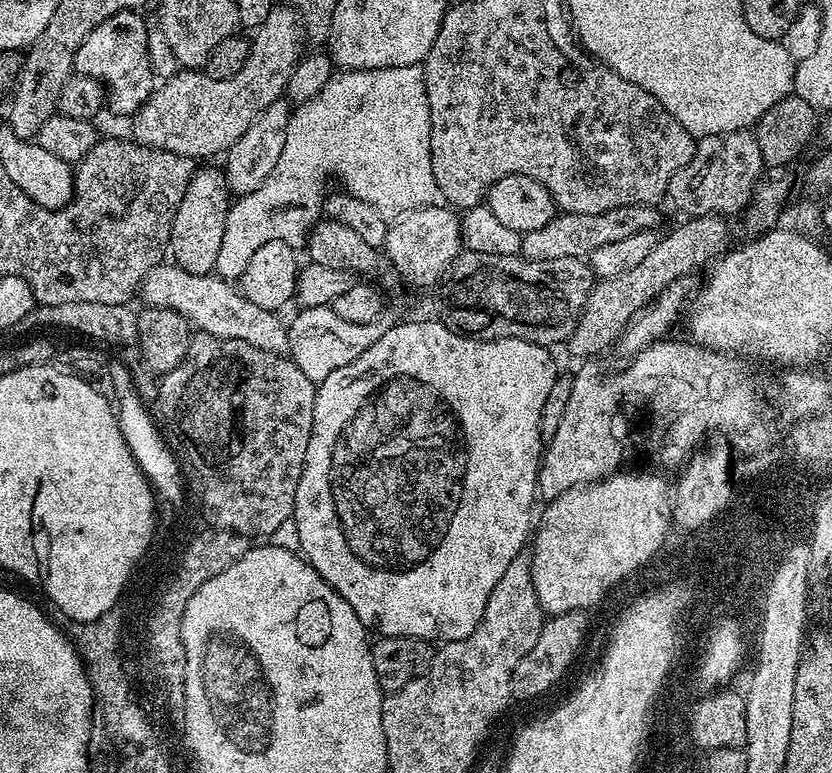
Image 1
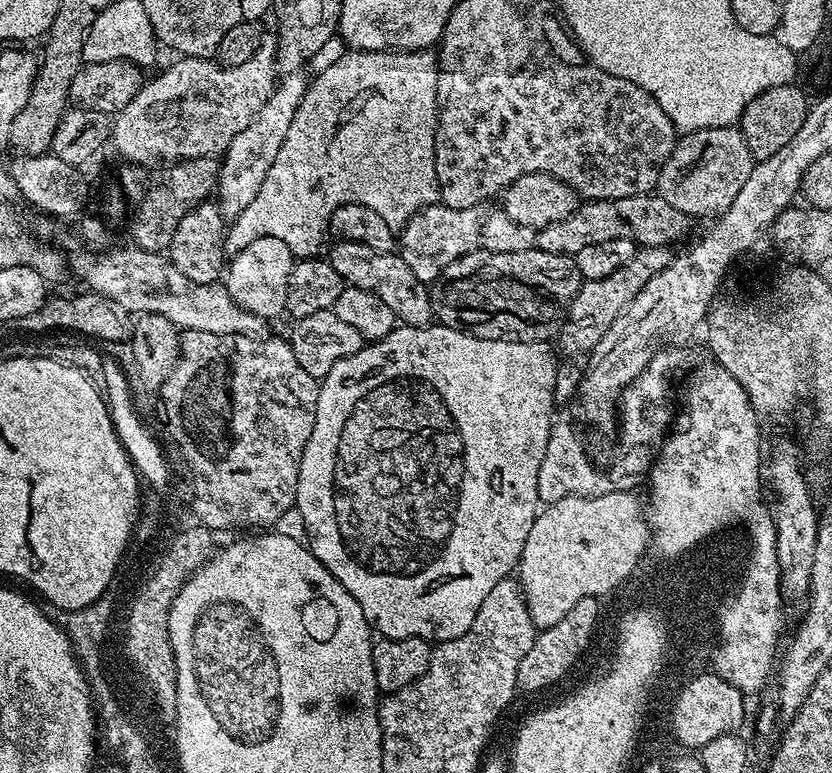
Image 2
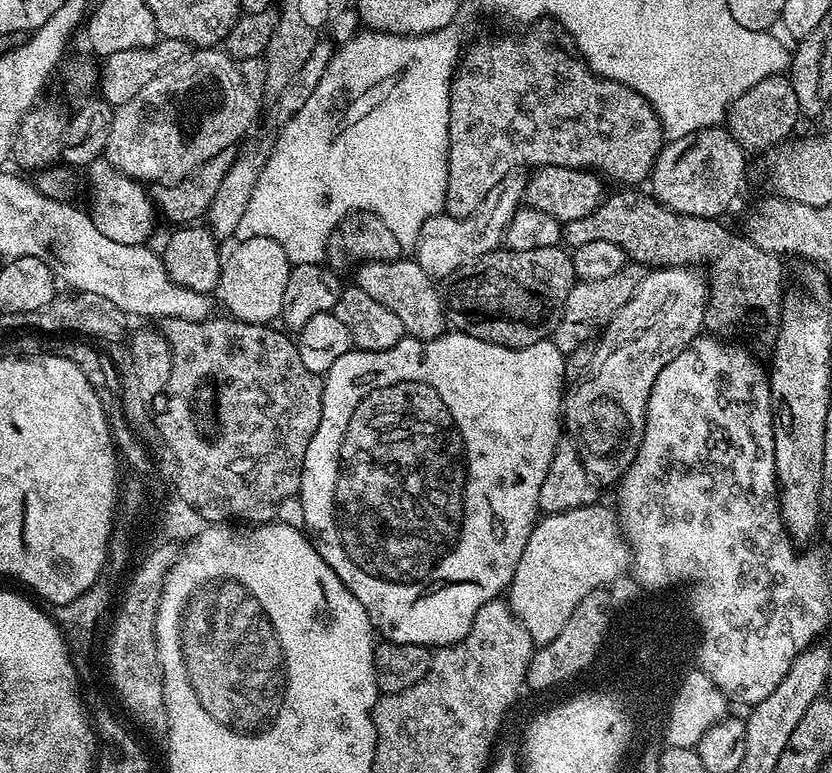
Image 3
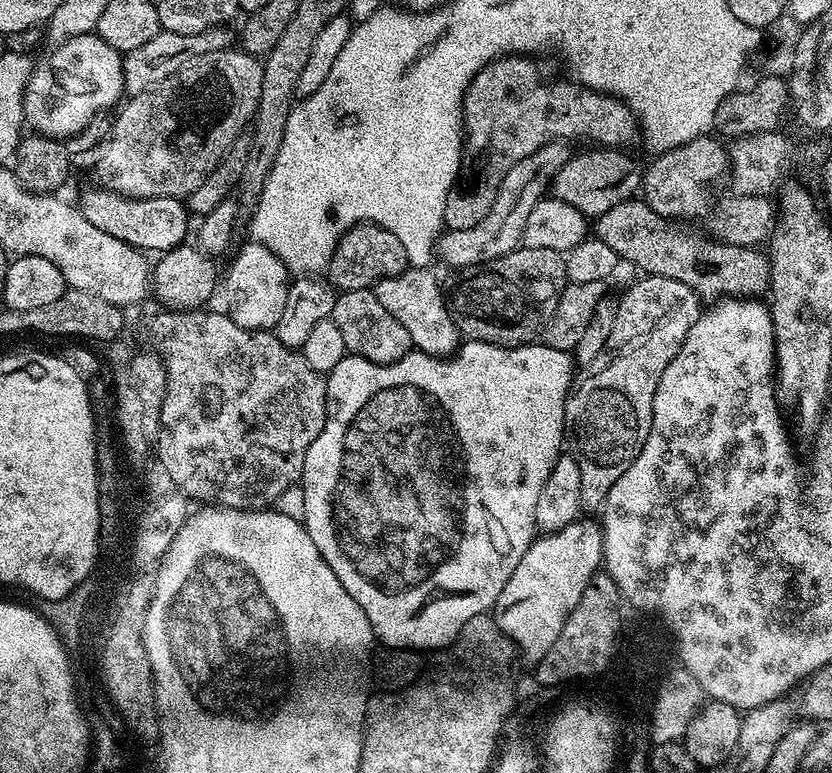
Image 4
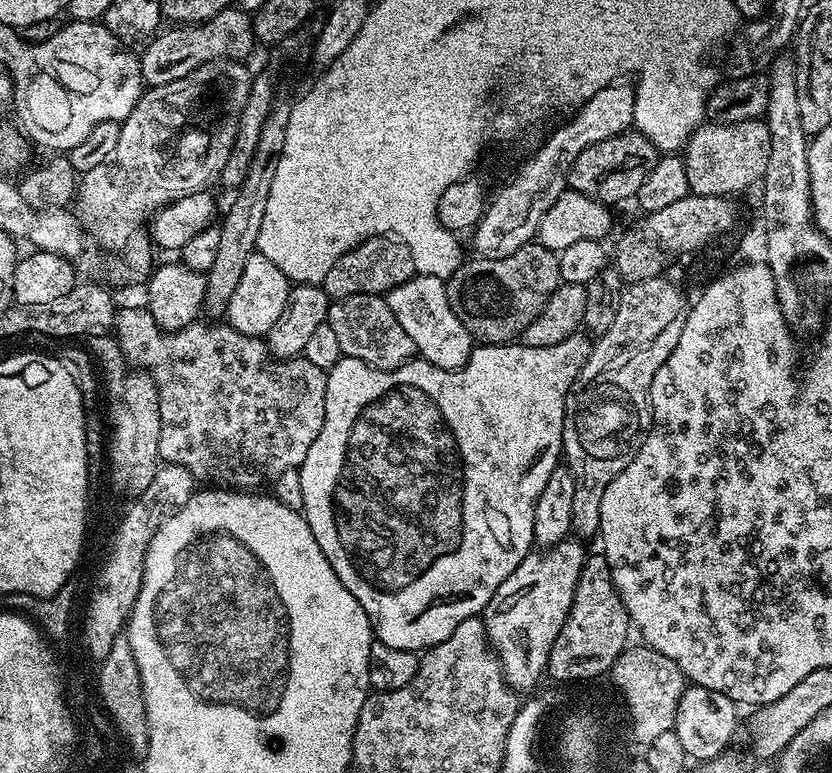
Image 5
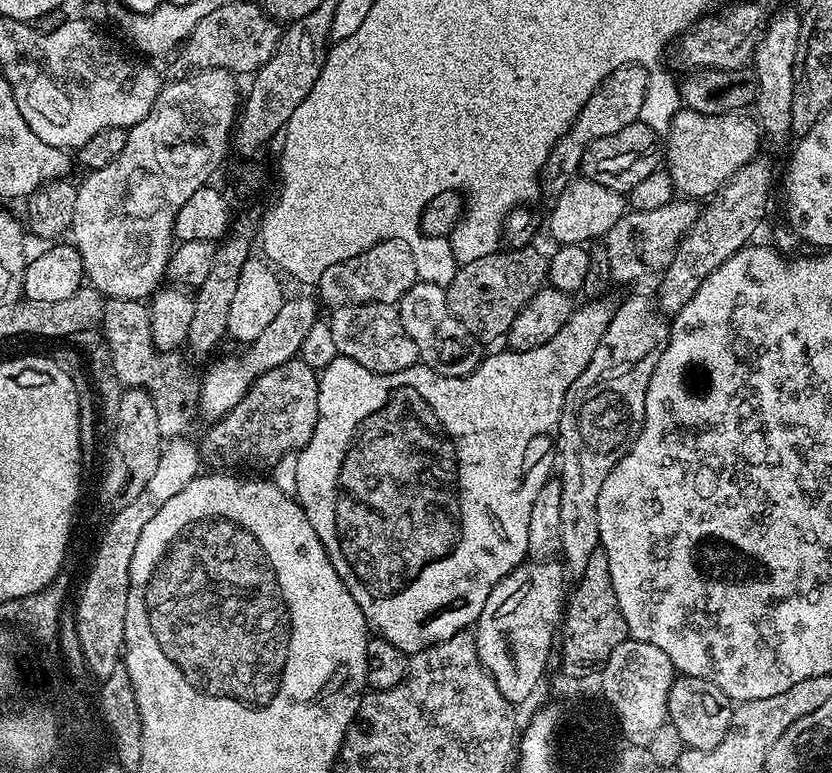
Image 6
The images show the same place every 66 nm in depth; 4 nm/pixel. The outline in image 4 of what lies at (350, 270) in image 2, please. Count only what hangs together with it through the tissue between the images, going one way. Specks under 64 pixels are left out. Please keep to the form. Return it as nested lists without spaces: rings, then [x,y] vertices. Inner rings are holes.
[[[409,266],[402,274],[387,276],[374,285],[378,302],[394,314],[412,339],[413,349],[426,352],[431,356],[451,356],[461,343],[462,337],[450,311],[446,292],[440,289],[436,276],[424,268]]]

